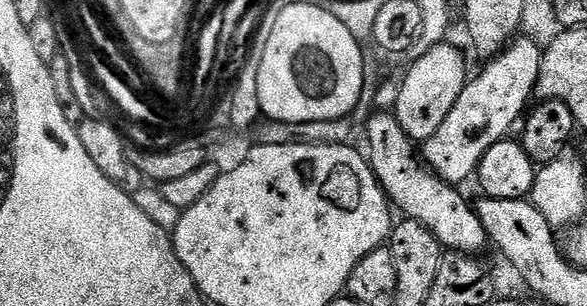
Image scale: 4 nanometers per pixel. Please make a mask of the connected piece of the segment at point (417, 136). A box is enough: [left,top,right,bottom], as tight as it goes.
[392,42,468,142]

